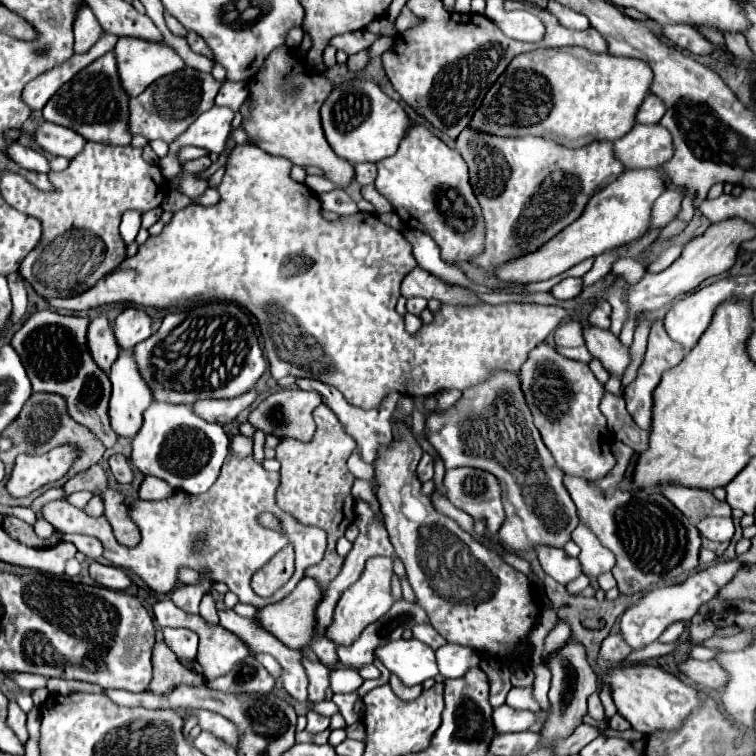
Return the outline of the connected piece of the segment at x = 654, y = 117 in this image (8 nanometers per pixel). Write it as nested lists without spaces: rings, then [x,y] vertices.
[[[650,96],[648,100],[642,102],[640,106],[640,114],[638,114],[638,124],[656,124],[662,120],[662,116],[666,114],[666,106],[658,96]]]

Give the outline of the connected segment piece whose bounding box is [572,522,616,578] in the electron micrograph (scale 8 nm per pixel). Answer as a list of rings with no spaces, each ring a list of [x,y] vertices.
[[[580,522],[578,528],[572,532],[572,540],[580,546],[580,564],[582,564],[582,572],[588,578],[598,578],[604,572],[610,572],[616,564],[616,556],[612,554],[612,550],[608,550],[606,546],[600,544],[598,536],[592,534],[592,530]]]

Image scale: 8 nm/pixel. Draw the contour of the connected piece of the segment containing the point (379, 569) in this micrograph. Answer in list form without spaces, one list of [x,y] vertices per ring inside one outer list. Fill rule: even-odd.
[[[374,556],[366,562],[366,568],[358,582],[344,590],[340,596],[336,610],[334,610],[334,620],[328,628],[328,634],[332,634],[332,640],[336,644],[348,644],[358,638],[358,634],[372,622],[380,620],[394,604],[392,596],[392,576],[394,576],[394,558],[392,556]]]

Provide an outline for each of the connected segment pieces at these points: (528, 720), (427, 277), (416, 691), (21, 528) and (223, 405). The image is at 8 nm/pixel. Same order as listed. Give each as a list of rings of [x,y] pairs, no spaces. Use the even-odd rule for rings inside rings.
[[[508,704],[496,708],[494,714],[492,714],[492,718],[494,718],[494,726],[496,726],[496,730],[500,734],[530,730],[540,720],[536,712],[530,712],[530,710],[514,710]]]
[[[416,266],[414,270],[410,270],[404,280],[402,280],[402,296],[404,298],[436,298],[440,302],[468,302],[468,304],[476,304],[478,300],[464,288],[460,286],[450,286],[446,288],[446,282],[442,282],[440,278],[432,276],[430,272],[426,272],[424,268]]]
[[[390,674],[389,684],[392,686],[394,694],[398,698],[402,698],[402,700],[414,700],[414,698],[418,698],[422,693],[422,686],[420,684],[418,686],[404,686],[402,680],[396,674]]]
[[[4,516],[4,522],[2,522],[2,528],[18,542],[26,544],[26,546],[32,546],[32,548],[52,548],[56,544],[62,542],[64,534],[54,530],[54,534],[50,538],[38,538],[36,532],[34,532],[34,526],[26,524],[24,520],[16,518],[16,516]]]
[[[248,390],[246,394],[240,394],[236,398],[226,398],[226,400],[200,400],[194,404],[196,414],[200,414],[200,418],[208,420],[208,422],[220,422],[230,424],[232,420],[236,420],[236,416],[250,406],[254,400],[258,398],[258,390]]]

